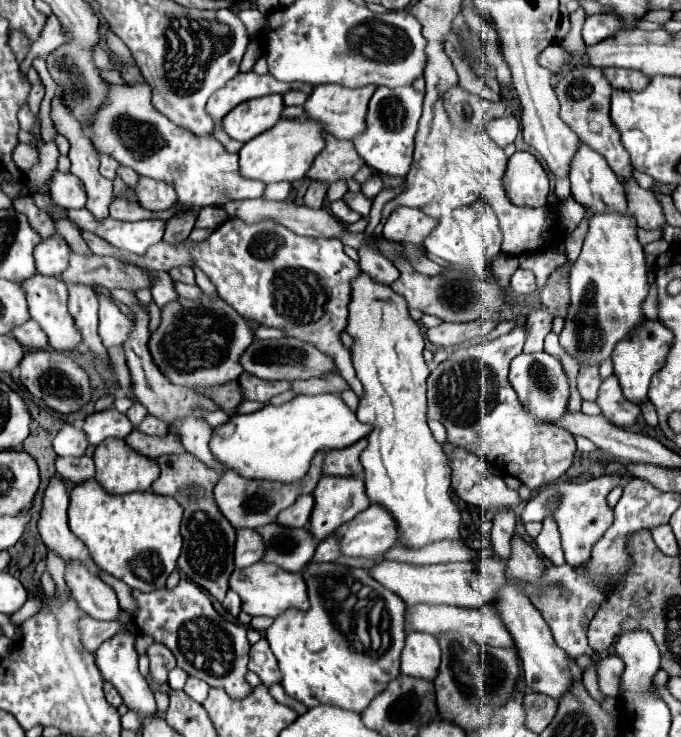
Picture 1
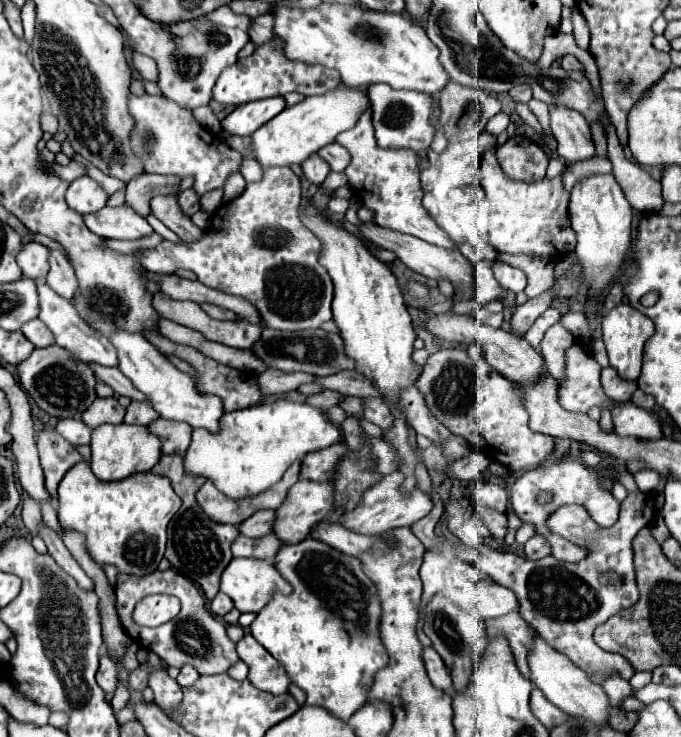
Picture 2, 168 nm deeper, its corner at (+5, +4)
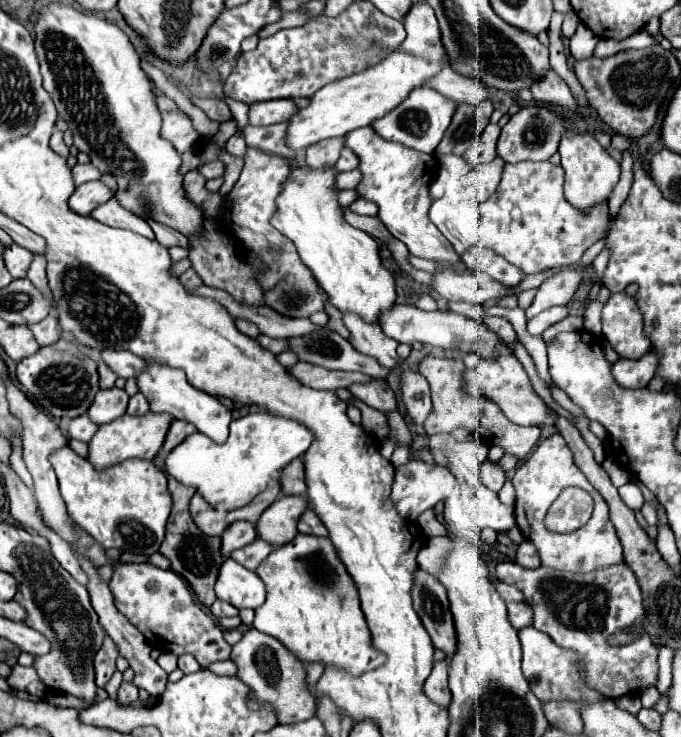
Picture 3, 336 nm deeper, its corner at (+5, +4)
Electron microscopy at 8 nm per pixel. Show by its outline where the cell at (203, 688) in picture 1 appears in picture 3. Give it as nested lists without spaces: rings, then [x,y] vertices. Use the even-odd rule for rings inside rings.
[[[183,654],[183,656],[179,656],[179,668],[181,668],[185,674],[191,674],[191,672],[201,670],[199,662],[197,662],[191,654]]]

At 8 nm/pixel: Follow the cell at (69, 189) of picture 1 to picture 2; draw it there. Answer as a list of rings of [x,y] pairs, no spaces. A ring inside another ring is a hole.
[[[81,176],[81,178],[73,180],[65,192],[67,204],[73,210],[77,210],[79,214],[89,214],[89,212],[101,210],[105,206],[107,198],[109,196],[105,194],[105,190],[89,176]]]

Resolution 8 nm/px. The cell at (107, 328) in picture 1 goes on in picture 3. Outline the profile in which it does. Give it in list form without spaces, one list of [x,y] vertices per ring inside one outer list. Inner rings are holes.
[[[147,362],[145,372],[141,372],[137,376],[137,384],[139,390],[143,392],[143,396],[147,398],[151,412],[167,412],[173,418],[179,420],[187,420],[191,424],[195,424],[195,428],[203,434],[207,434],[209,438],[213,438],[215,442],[225,442],[229,436],[229,422],[231,422],[231,412],[215,398],[215,396],[207,396],[205,392],[193,388],[183,370],[177,368],[169,368],[157,362]]]

